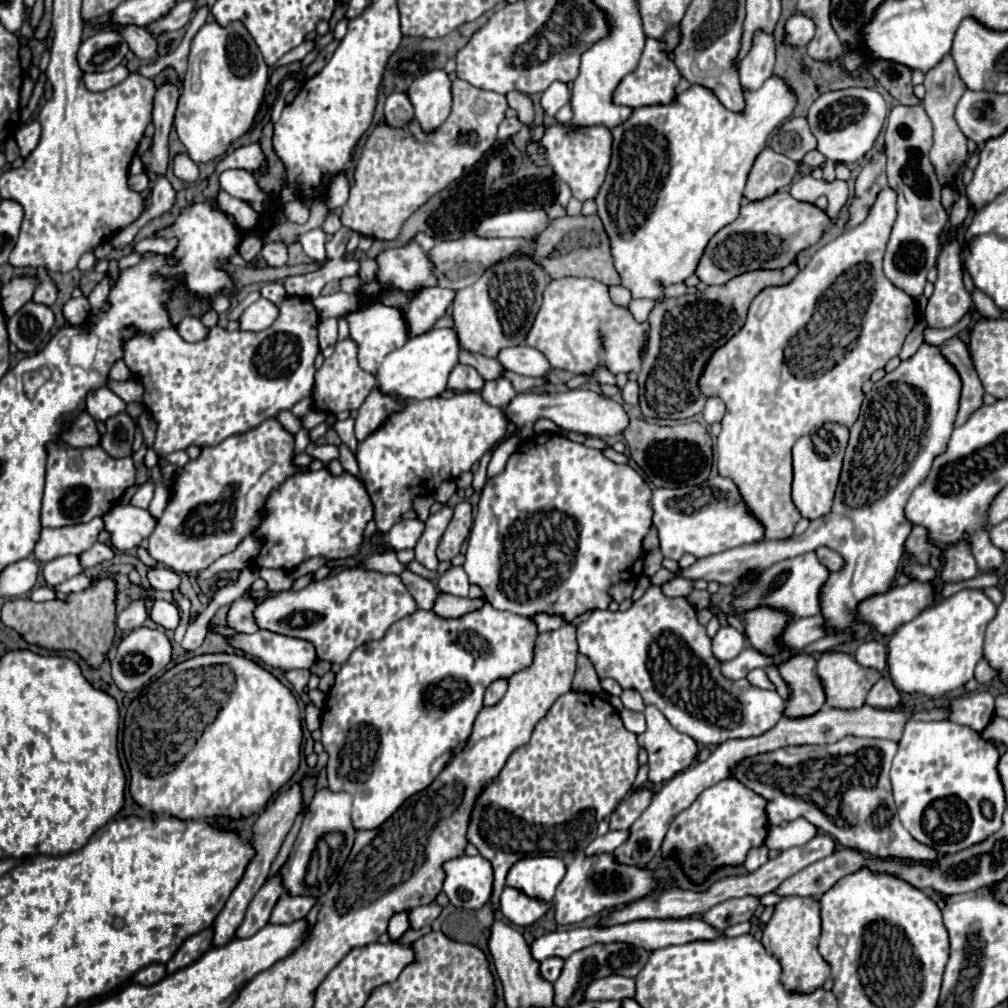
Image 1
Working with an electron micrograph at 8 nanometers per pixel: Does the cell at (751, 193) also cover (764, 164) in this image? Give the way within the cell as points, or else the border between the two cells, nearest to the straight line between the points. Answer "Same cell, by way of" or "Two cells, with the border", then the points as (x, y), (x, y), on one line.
Same cell, by way of (753, 179)

